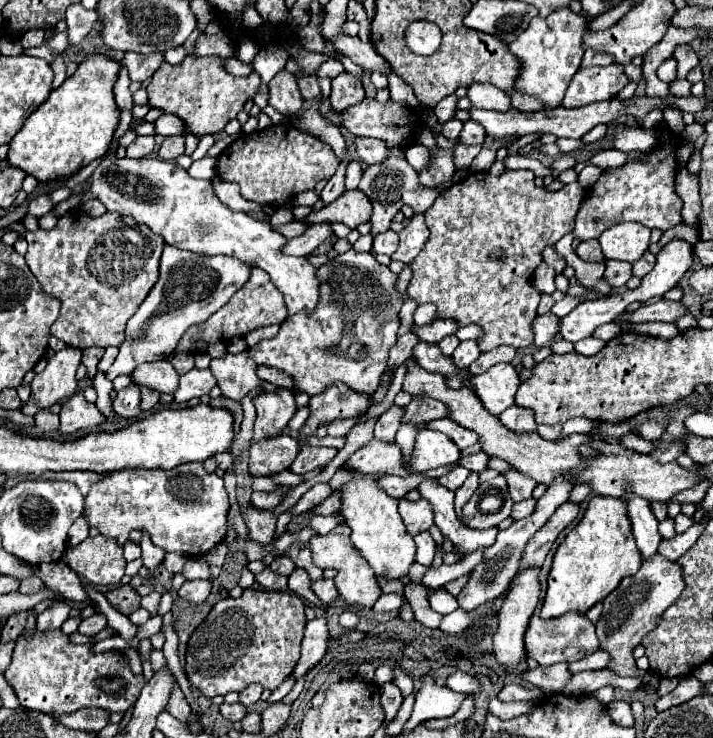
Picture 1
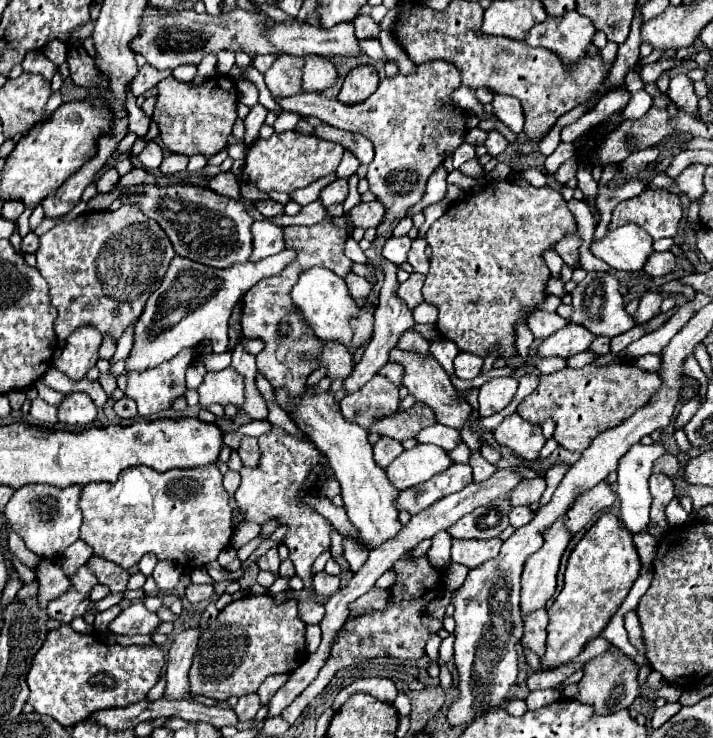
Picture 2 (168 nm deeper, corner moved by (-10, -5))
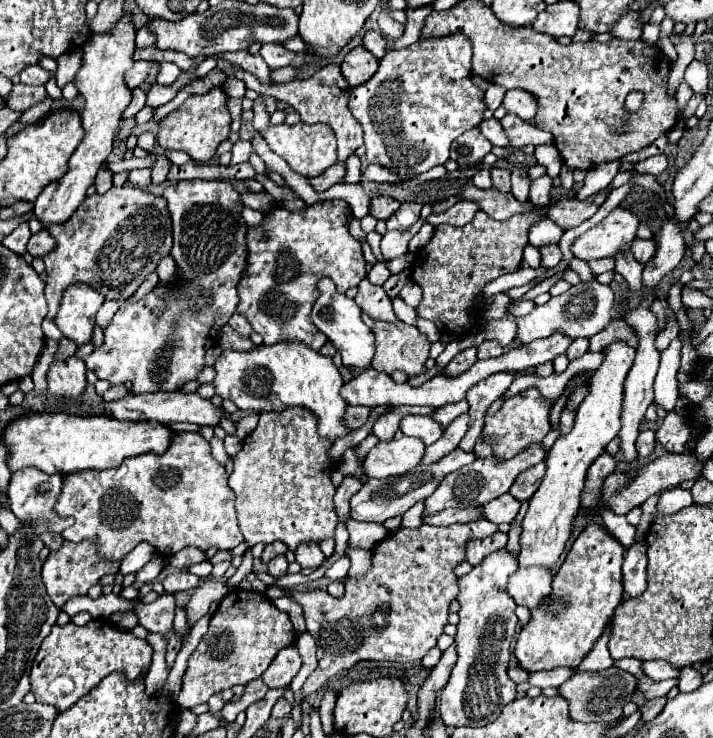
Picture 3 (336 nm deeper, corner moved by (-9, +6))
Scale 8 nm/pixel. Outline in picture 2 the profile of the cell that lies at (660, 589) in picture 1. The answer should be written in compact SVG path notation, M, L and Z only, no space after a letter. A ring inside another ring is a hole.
M612 648L612 652L606 652L584 666L584 676L578 682L578 694L574 696L574 700L592 706L596 714L604 716L618 710L626 710L640 696L640 686L636 676L638 676L636 664L630 658L626 658L618 648Z

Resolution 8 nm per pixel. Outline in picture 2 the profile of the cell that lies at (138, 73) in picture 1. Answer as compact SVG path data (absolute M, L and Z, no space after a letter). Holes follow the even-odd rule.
M144 64L144 66L140 68L140 72L138 72L136 80L132 82L130 90L132 90L132 94L134 94L134 96L140 96L140 94L144 94L144 92L152 90L152 88L154 88L154 86L156 86L160 80L168 78L170 74L172 74L170 70L160 72L160 70L156 70L156 68L152 68L150 64Z

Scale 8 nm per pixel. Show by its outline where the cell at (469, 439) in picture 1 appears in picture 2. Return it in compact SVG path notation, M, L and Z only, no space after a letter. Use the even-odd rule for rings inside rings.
M442 424L422 428L416 434L418 444L436 444L436 446L440 446L444 450L452 450L458 444L458 440L460 440L460 432L454 430L454 428L442 426Z

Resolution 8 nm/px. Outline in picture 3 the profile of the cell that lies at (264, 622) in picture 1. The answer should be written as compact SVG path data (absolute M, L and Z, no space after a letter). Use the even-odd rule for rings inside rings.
M229 591L219 603L217 613L211 617L209 631L201 637L197 649L189 657L183 675L183 689L177 703L185 709L207 703L207 699L221 689L233 685L247 685L263 675L279 649L295 643L295 631L285 611L279 611L263 593L257 591Z

